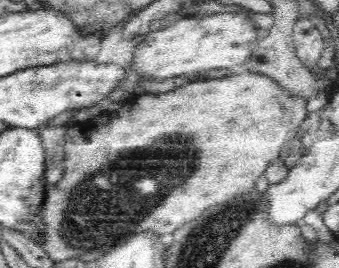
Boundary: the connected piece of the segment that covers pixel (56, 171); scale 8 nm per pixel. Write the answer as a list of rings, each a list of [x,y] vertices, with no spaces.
[[[44,125],[38,129],[46,155],[45,179],[52,184],[62,176],[62,157],[66,126]]]

